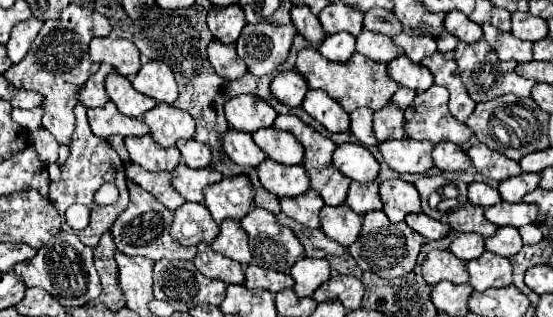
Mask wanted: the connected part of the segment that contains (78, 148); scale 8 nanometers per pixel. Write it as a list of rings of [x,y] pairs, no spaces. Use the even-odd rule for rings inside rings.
[[[77,105],[75,119],[77,119],[77,123],[75,123],[75,133],[73,133],[73,143],[71,143],[71,155],[65,161],[65,167],[61,167],[61,181],[49,183],[51,203],[57,207],[59,213],[65,213],[65,209],[73,203],[87,205],[91,211],[123,211],[123,209],[127,209],[129,193],[127,193],[127,179],[125,179],[125,163],[119,159],[115,149],[105,139],[99,139],[91,133],[89,123],[87,123],[87,107]],[[105,181],[111,181],[117,185],[119,201],[113,205],[95,205],[93,197]]]

